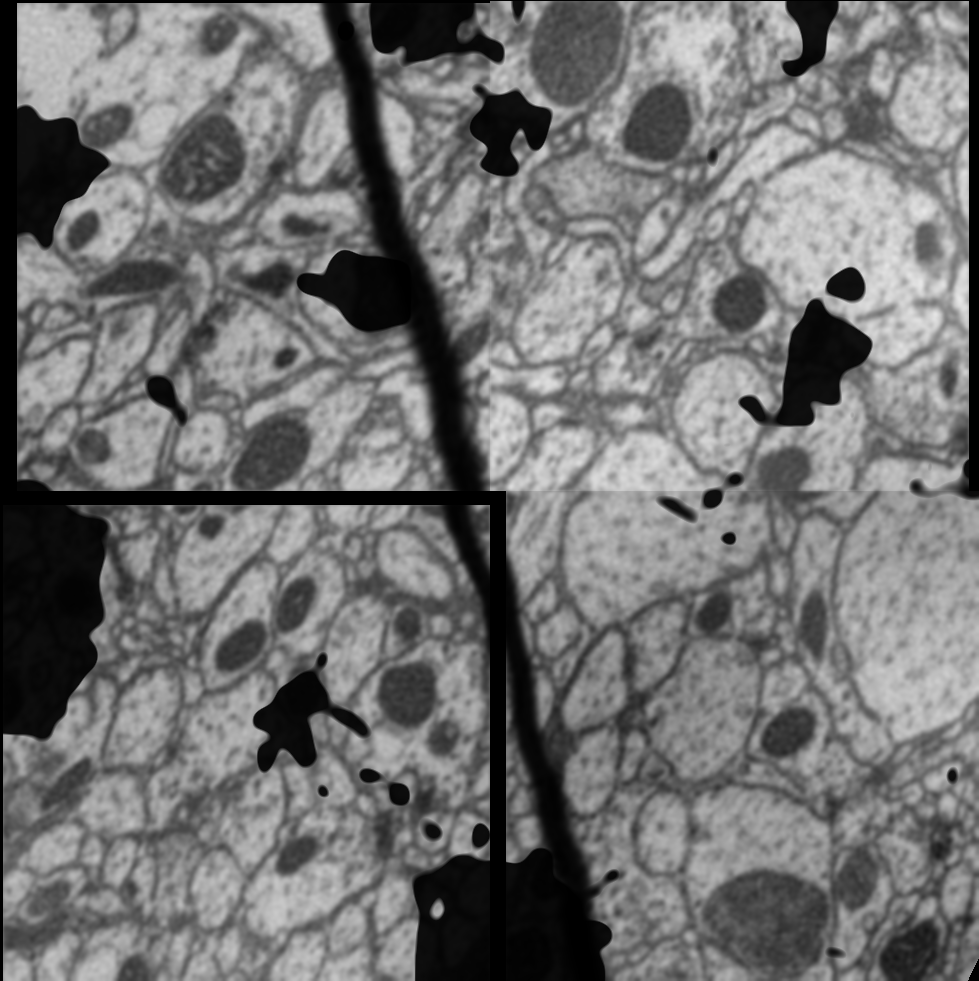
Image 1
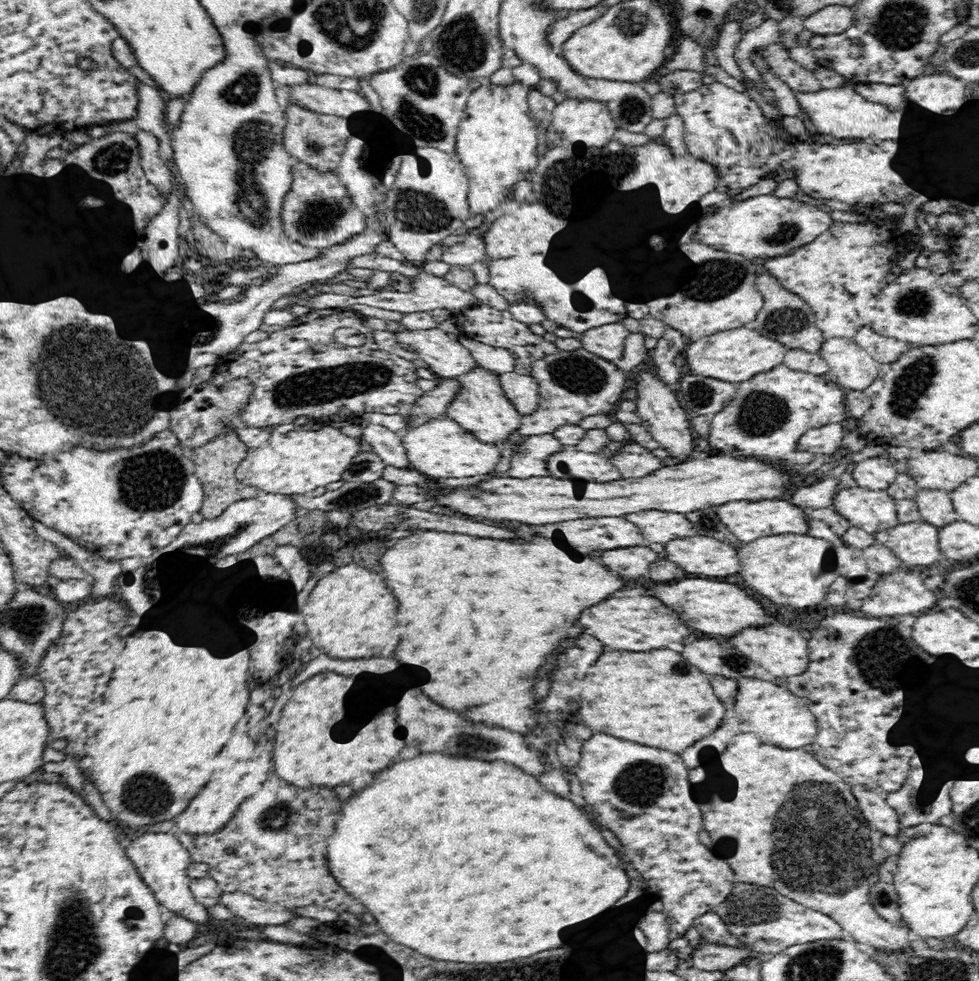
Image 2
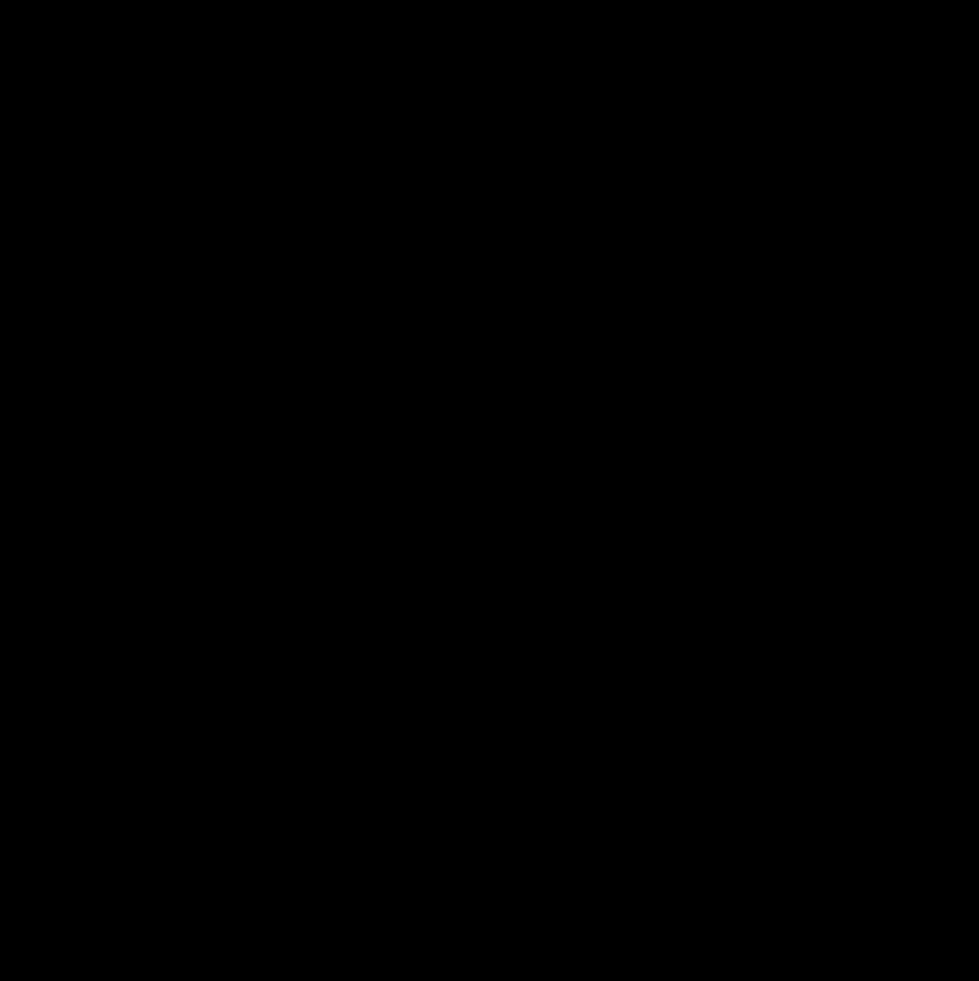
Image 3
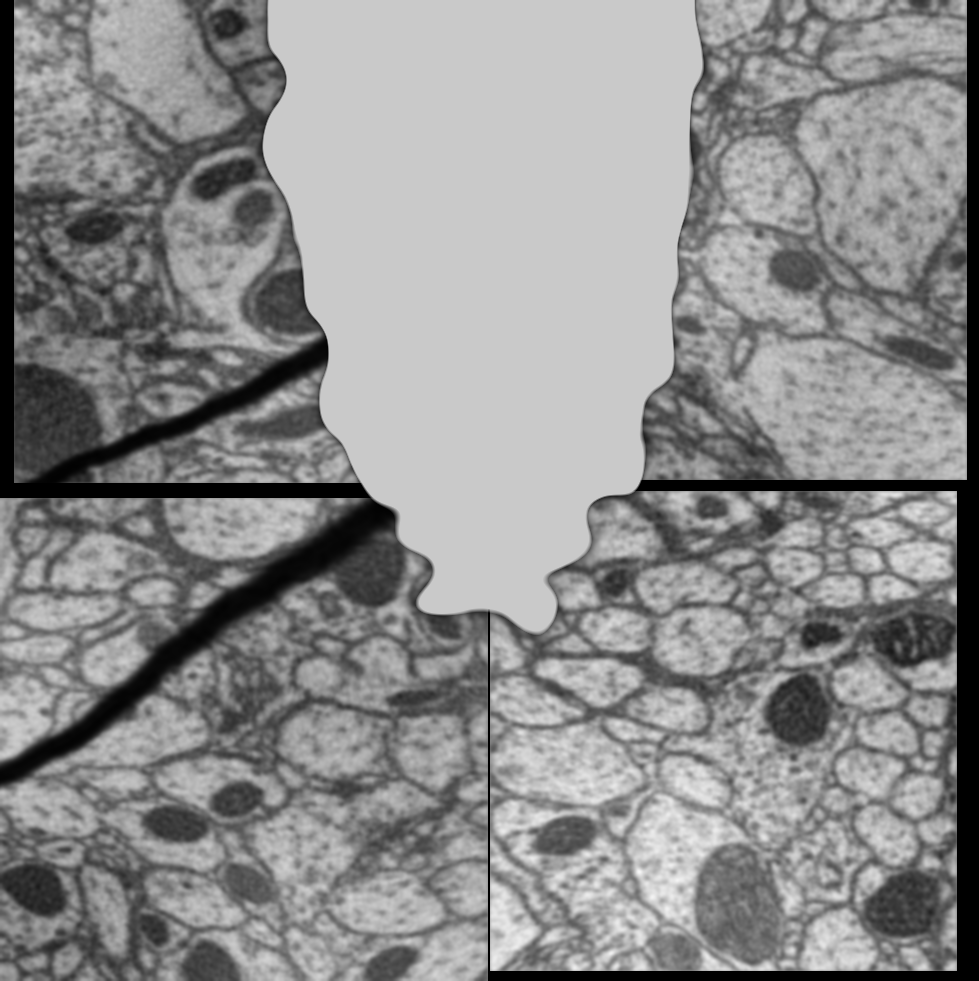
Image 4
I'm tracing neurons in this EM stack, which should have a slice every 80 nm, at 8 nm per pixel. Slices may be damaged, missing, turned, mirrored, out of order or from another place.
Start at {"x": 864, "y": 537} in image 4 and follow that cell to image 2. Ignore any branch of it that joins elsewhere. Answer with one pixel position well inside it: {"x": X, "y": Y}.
{"x": 938, "y": 470}

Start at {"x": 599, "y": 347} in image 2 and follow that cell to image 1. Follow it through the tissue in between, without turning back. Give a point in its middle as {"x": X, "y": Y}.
{"x": 392, "y": 511}

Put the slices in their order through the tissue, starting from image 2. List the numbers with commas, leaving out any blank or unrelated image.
2, 4, 1

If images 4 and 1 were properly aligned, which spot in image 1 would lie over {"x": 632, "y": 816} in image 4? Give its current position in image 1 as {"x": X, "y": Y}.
{"x": 740, "y": 781}

